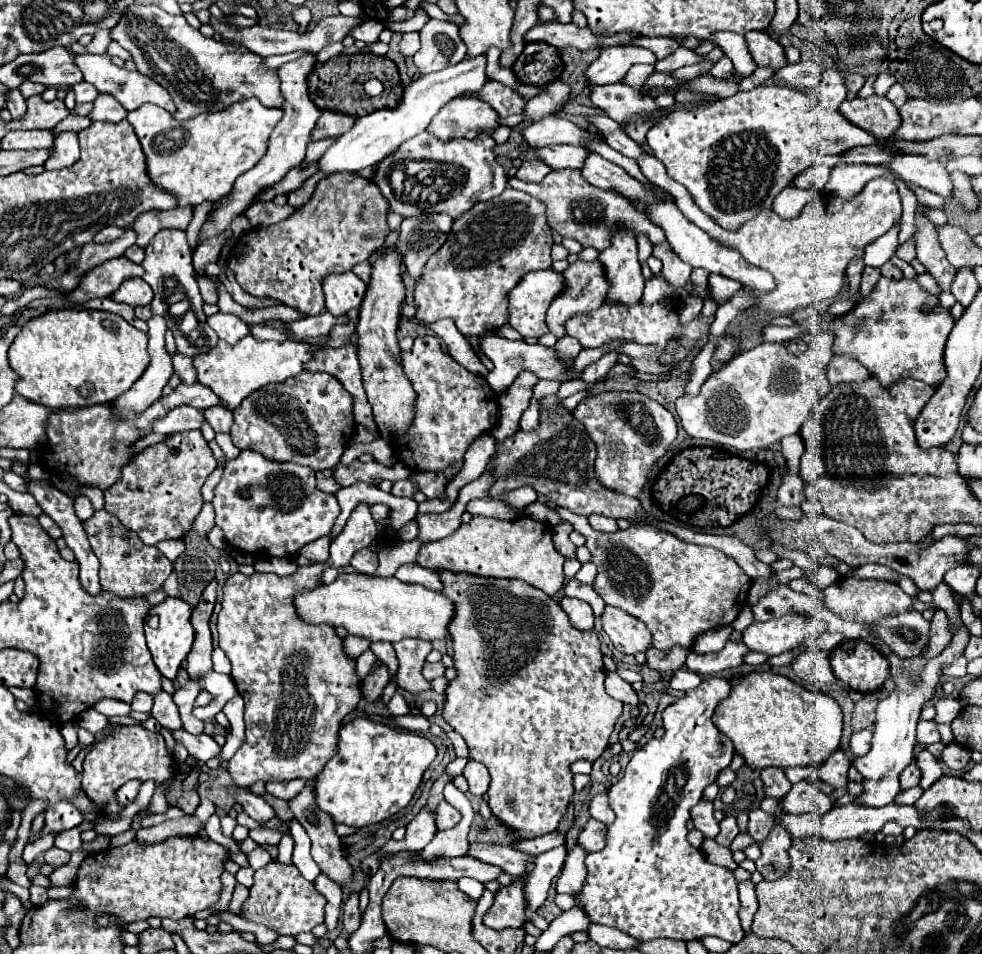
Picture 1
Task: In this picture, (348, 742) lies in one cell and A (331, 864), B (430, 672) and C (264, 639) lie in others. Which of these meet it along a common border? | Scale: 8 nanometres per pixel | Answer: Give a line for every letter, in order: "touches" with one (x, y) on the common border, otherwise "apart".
A: touches (317, 804)
B: apart
C: touches (334, 755)

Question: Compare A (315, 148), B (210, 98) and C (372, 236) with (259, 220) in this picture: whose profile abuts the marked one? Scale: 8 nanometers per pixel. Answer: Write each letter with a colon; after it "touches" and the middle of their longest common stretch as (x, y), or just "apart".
A: apart
B: apart
C: touches (277, 222)

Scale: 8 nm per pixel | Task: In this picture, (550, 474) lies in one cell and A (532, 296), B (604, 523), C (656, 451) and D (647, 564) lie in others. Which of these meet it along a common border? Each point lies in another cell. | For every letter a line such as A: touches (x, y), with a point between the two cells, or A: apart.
A: apart
B: touches (603, 515)
C: touches (595, 459)
D: touches (572, 511)

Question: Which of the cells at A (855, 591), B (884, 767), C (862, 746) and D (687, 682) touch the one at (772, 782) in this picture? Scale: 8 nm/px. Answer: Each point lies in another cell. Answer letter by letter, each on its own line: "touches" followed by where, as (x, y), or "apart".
A: apart
B: apart
C: apart
D: apart

